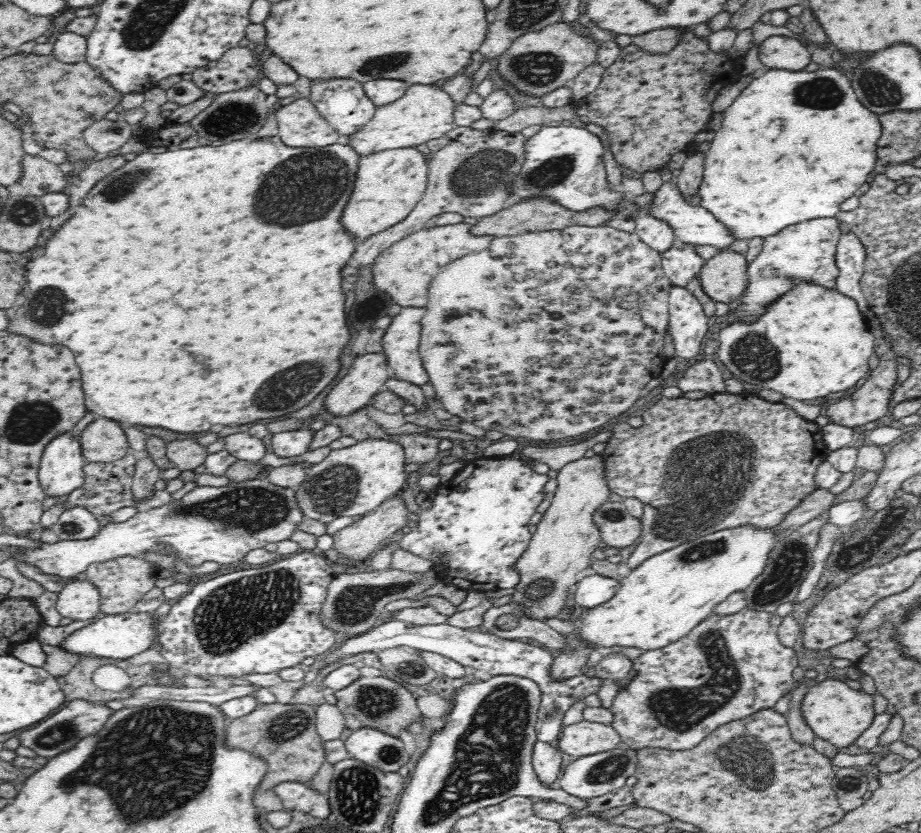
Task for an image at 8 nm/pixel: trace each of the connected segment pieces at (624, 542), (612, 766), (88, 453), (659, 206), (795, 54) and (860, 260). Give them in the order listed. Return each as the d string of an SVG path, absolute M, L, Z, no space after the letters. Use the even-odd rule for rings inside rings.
M621 500L603 502L594 511L594 522L607 547L626 548L640 539L641 520L632 517Z
M616 747L608 752L577 758L564 768L564 774L560 778L560 788L569 795L582 799L602 796L622 788L626 779L635 774L637 762L637 751L634 748L622 750Z
M96 418L78 436L87 463L112 463L127 455L130 443L122 424Z
M674 181L664 182L653 193L649 214L669 224L675 237L680 238L685 244L709 244L718 248L726 248L735 240L731 232L723 224L720 224L716 217L708 212L708 209L702 208L700 205L691 206L688 199L684 199L684 195L680 193L680 189L676 187Z
M770 36L760 44L759 59L770 69L803 70L810 62L811 51L788 36Z
M852 231L842 233L835 254L839 273L834 290L854 299L864 314L870 311L860 284L864 274L865 258L865 246L860 239Z

